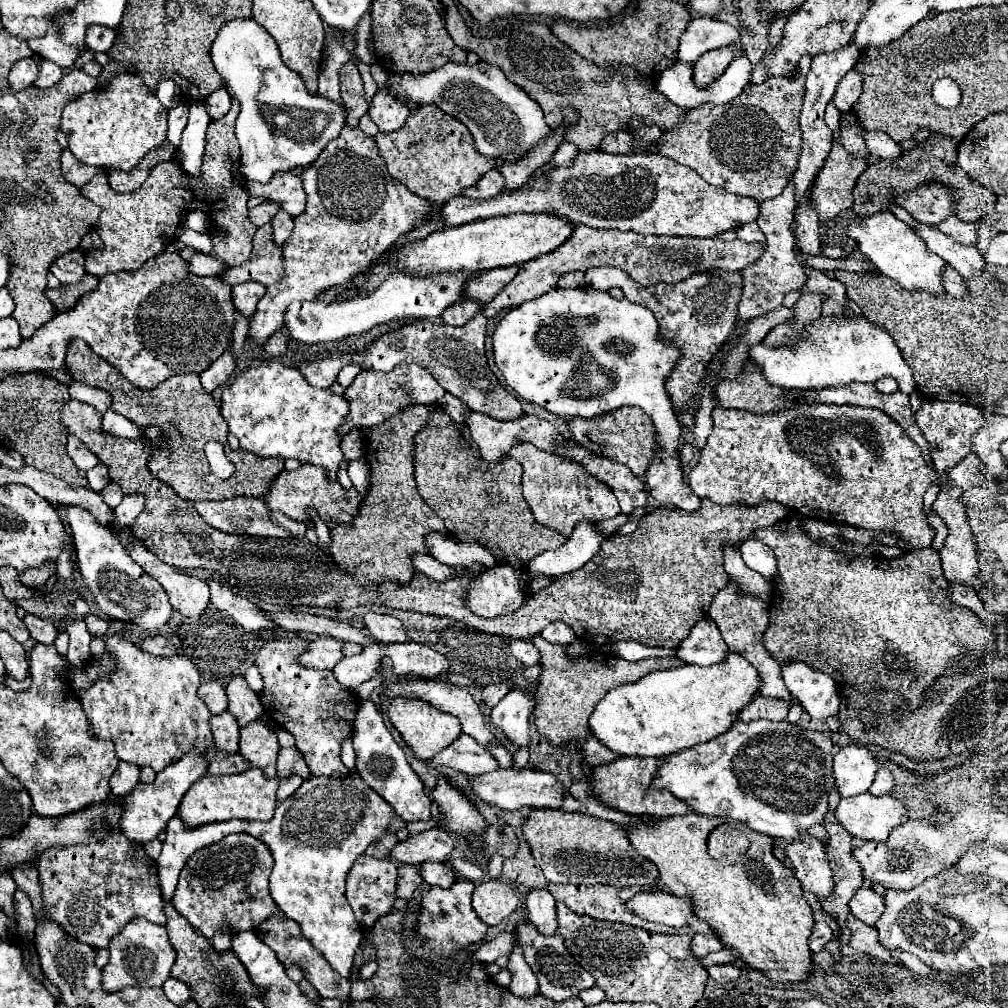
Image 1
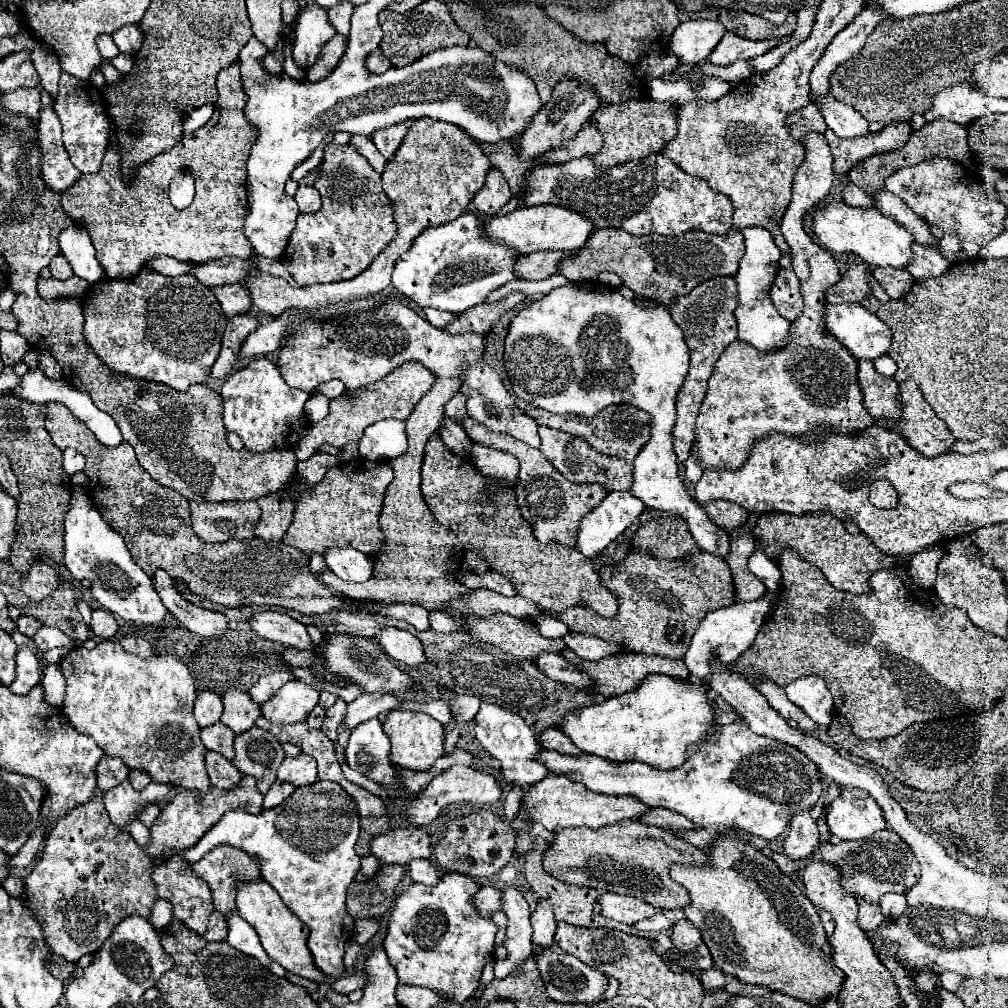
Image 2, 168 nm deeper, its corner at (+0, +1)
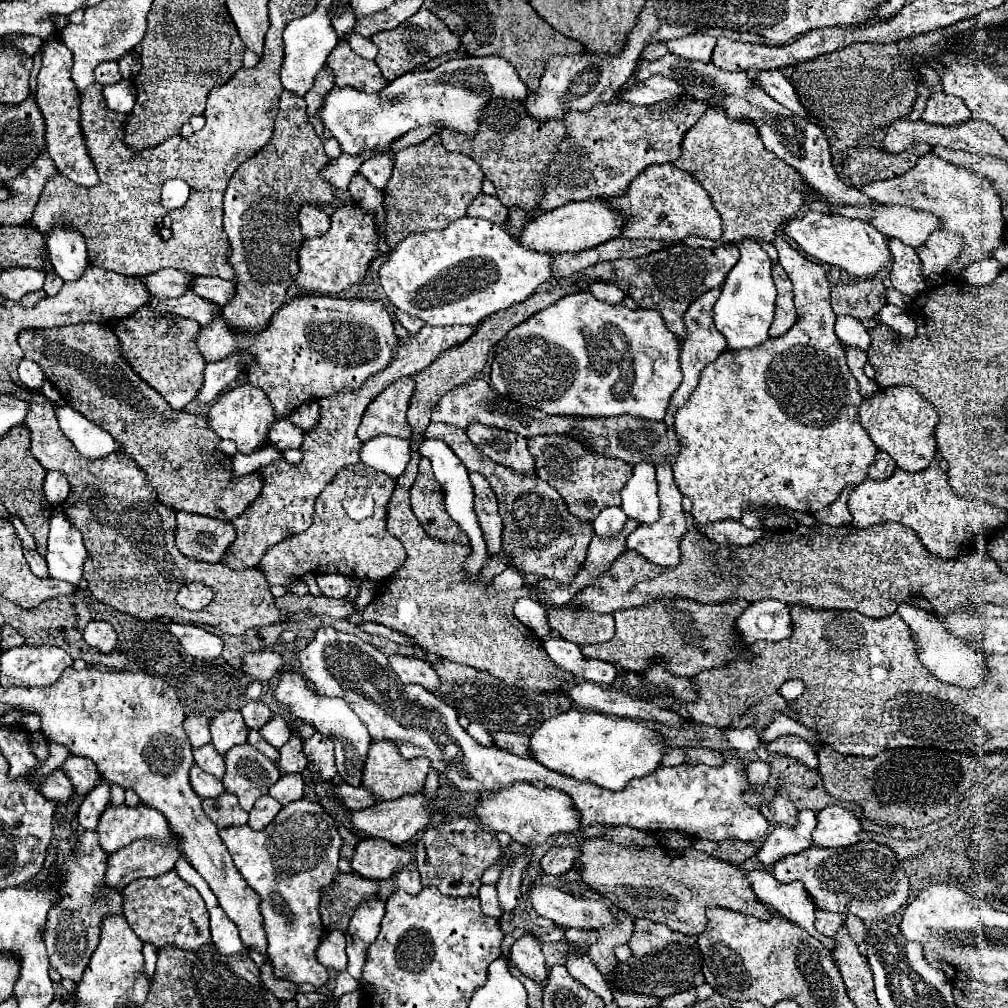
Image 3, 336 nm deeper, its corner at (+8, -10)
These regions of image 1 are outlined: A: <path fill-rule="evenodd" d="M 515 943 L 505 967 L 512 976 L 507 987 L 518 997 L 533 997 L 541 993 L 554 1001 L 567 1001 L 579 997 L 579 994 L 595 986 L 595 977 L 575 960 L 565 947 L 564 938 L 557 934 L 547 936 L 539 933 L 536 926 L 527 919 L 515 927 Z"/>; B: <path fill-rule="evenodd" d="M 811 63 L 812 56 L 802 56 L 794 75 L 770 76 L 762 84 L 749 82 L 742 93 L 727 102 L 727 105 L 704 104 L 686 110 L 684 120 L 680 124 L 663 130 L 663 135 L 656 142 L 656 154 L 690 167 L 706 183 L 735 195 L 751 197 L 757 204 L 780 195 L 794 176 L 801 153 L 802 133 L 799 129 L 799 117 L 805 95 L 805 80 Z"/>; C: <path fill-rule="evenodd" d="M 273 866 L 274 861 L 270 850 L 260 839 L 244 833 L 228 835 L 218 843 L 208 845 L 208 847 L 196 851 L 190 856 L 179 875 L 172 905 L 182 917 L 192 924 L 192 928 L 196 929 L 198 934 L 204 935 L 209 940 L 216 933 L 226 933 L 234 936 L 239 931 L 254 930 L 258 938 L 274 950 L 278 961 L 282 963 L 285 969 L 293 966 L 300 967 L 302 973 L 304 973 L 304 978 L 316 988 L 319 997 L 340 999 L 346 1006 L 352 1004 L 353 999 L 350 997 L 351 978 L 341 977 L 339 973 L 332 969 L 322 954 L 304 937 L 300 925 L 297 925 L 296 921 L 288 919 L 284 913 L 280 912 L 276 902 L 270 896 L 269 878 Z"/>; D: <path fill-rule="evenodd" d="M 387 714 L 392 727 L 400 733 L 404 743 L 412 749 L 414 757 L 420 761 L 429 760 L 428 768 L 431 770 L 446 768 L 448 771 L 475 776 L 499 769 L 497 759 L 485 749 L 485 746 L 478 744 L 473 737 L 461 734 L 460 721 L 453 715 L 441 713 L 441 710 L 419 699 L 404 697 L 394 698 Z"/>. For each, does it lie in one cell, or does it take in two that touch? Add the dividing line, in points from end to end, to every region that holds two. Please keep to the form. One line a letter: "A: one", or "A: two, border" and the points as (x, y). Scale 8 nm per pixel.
A: two, border (516, 941), (522, 951), (525, 962), (535, 975), (539, 992)
B: one
C: two, border (278, 911), (268, 916), (252, 929)
D: two, border (461, 734), (445, 747), (429, 760)

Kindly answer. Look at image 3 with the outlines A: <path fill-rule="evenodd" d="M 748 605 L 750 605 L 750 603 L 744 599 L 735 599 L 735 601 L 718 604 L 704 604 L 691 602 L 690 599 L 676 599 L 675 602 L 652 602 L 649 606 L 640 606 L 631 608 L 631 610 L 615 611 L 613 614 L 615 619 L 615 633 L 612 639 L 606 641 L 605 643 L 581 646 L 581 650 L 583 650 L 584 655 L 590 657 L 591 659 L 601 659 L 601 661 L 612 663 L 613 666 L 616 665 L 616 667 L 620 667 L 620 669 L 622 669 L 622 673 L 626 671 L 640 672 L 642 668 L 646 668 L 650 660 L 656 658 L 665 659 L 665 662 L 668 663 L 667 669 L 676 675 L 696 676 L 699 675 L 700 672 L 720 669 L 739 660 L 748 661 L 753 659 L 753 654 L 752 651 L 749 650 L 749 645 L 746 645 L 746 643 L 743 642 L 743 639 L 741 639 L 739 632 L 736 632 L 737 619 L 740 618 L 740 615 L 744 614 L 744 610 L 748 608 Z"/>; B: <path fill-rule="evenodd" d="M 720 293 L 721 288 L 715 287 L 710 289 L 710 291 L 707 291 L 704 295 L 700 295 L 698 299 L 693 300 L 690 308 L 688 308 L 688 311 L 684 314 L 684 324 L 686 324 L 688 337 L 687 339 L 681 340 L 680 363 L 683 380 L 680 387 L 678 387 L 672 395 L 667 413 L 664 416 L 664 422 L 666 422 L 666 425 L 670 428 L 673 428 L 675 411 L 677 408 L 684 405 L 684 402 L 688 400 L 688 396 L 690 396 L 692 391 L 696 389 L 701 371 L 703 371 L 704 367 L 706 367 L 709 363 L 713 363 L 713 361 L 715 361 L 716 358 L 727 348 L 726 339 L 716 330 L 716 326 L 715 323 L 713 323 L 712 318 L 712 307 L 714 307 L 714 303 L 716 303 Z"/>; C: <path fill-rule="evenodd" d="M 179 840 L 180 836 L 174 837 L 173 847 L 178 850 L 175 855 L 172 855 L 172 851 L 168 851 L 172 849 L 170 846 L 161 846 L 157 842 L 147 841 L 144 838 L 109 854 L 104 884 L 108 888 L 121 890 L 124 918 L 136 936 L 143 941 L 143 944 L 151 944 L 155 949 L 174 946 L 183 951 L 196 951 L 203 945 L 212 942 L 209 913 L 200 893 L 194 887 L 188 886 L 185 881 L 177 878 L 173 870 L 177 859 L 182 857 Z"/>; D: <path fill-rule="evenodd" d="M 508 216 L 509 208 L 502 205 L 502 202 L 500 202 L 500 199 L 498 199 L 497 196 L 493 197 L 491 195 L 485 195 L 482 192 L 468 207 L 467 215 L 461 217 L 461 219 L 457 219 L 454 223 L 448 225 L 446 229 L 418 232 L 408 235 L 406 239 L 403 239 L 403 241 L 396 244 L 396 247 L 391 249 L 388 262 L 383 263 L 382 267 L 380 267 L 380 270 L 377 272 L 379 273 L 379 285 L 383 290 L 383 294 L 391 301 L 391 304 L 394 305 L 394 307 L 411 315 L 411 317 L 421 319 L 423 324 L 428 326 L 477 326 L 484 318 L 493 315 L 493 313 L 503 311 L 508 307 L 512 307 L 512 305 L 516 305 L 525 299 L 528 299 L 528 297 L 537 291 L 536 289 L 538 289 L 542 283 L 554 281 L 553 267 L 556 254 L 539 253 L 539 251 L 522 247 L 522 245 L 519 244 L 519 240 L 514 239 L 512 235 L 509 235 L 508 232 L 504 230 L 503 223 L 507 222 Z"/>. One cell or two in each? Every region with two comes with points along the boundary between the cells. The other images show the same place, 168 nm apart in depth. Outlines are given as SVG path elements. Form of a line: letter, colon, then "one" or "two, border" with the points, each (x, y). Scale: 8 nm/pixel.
A: one
B: one
C: two, border (173, 870), (158, 876), (136, 878), (121, 890)
D: two, border (467, 213), (469, 216), (479, 216), (502, 225)

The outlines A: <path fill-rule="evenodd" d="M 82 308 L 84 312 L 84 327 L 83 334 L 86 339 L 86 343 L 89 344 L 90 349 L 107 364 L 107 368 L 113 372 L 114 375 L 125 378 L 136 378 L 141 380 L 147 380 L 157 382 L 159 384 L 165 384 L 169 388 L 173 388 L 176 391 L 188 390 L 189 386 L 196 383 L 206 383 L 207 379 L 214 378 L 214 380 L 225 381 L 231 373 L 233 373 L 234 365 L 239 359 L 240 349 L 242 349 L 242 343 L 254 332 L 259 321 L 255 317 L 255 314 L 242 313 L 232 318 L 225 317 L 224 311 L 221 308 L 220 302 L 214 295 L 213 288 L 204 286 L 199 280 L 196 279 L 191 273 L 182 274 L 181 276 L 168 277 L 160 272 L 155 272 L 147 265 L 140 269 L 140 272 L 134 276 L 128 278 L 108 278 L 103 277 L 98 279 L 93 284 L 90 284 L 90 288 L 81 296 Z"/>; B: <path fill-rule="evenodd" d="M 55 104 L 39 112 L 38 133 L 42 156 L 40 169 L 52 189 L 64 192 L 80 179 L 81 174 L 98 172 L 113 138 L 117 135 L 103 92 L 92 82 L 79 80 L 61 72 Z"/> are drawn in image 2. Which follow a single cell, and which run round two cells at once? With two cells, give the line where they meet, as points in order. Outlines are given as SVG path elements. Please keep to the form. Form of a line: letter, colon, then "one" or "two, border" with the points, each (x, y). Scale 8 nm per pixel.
A: two, border (228, 318), (221, 336), (221, 347), (211, 366), (208, 374), (209, 377)
B: two, border (53, 108), (59, 119), (61, 139), (65, 151), (71, 163), (81, 173)

